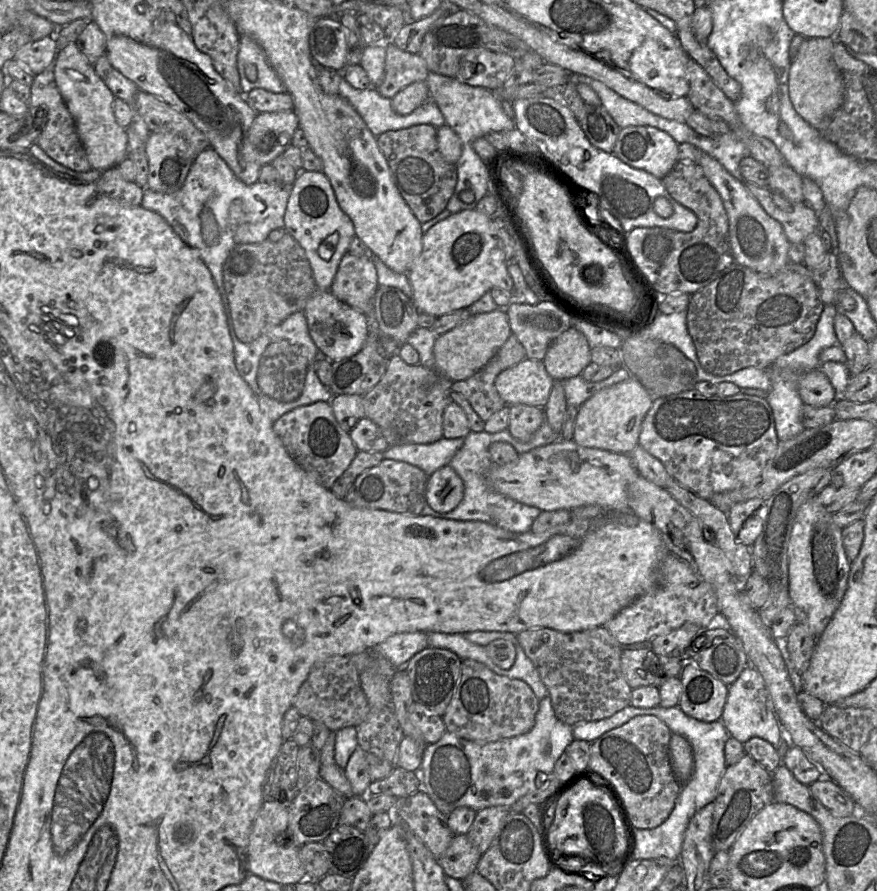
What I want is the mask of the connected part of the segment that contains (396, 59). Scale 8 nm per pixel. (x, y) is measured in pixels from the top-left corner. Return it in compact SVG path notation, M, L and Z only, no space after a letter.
M385 41L385 47L384 77L376 88L380 95L392 99L408 85L427 80L429 70L420 54L403 51L391 41Z

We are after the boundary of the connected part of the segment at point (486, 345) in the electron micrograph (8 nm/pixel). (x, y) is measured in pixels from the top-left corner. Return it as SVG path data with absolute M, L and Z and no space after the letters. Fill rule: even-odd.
M505 308L471 315L460 325L437 336L433 347L435 369L453 382L466 380L494 357L511 333Z

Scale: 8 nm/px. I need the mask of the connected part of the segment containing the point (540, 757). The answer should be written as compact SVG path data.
M431 632L427 637L430 648L450 650L461 660L475 660L498 675L524 681L540 701L535 724L525 734L496 742L478 743L445 732L437 742L426 745L418 771L421 780L419 790L423 790L445 816L458 807L468 807L475 811L492 806L511 808L532 790L539 773L553 773L555 763L574 740L573 729L555 716L548 690L519 642L513 644L516 649L513 666L504 670L493 663L484 646L470 642L463 634Z

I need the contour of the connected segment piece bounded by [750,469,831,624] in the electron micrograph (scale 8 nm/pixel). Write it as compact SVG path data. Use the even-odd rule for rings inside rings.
M814 469L795 476L780 486L763 505L762 531L750 547L752 568L769 585L769 595L758 610L764 622L771 624L786 607L791 605L789 595L788 544L796 514L807 500L817 497L818 493L830 484L831 469Z

